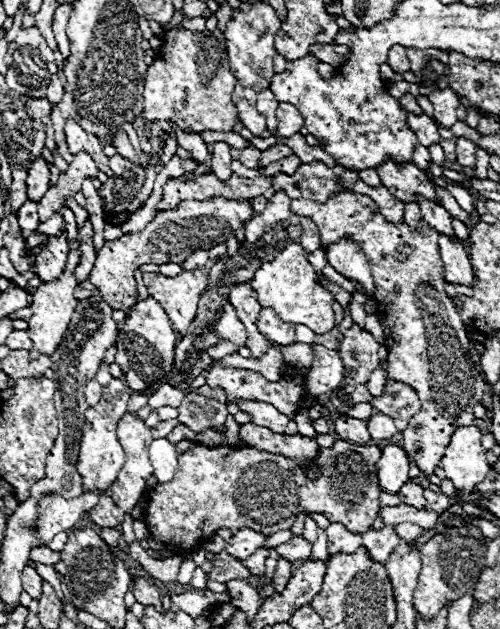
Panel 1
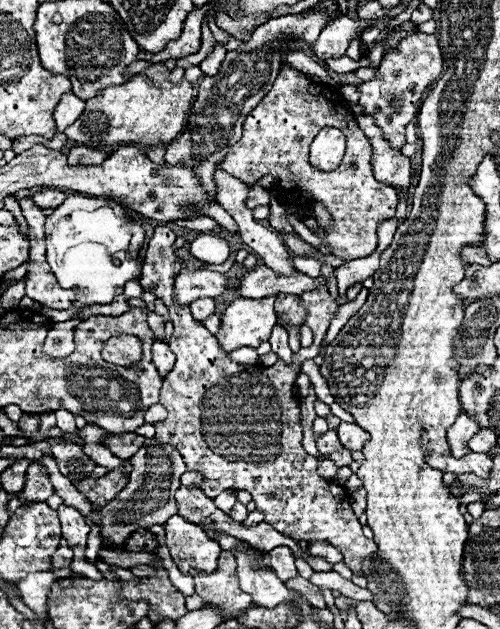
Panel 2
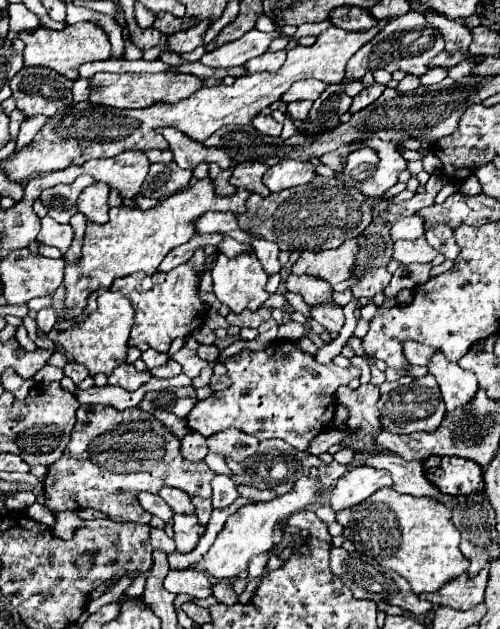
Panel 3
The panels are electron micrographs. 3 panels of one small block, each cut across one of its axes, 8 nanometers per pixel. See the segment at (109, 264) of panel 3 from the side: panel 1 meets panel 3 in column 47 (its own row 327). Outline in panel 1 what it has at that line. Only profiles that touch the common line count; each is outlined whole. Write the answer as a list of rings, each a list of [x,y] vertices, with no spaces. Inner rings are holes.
[[[292,242],[272,262],[266,262],[256,272],[256,276],[252,278],[252,288],[258,294],[258,302],[264,308],[274,308],[282,322],[304,324],[316,334],[326,334],[334,328],[332,302],[336,298],[330,290],[316,282],[318,276],[320,274],[306,260],[306,250],[298,242]]]

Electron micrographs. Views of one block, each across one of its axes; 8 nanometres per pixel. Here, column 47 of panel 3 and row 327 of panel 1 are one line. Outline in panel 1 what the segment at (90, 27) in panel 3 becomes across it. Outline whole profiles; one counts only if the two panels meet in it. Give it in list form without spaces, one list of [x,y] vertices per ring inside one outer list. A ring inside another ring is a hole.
[[[64,206],[61,212],[64,217],[66,234],[68,234],[68,242],[72,242],[72,250],[68,252],[68,262],[66,262],[66,268],[64,268],[62,276],[56,278],[56,280],[50,280],[50,282],[40,284],[36,288],[36,292],[34,292],[32,316],[28,320],[28,336],[30,336],[32,344],[34,344],[32,350],[30,350],[32,358],[38,358],[40,354],[50,356],[58,348],[58,344],[64,338],[64,332],[66,332],[66,328],[70,324],[72,312],[76,308],[76,302],[78,302],[74,298],[74,290],[78,286],[78,280],[74,276],[74,268],[78,264],[78,226],[76,226],[76,216],[68,207]]]

